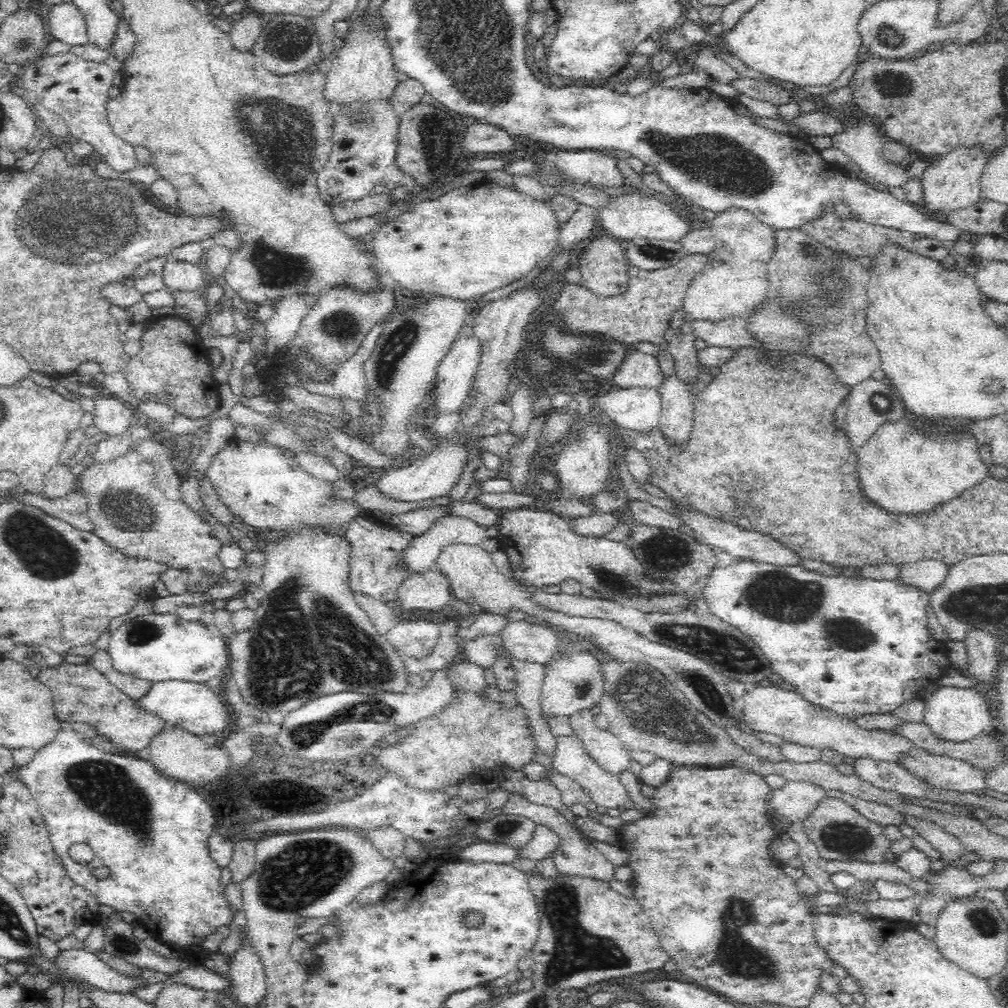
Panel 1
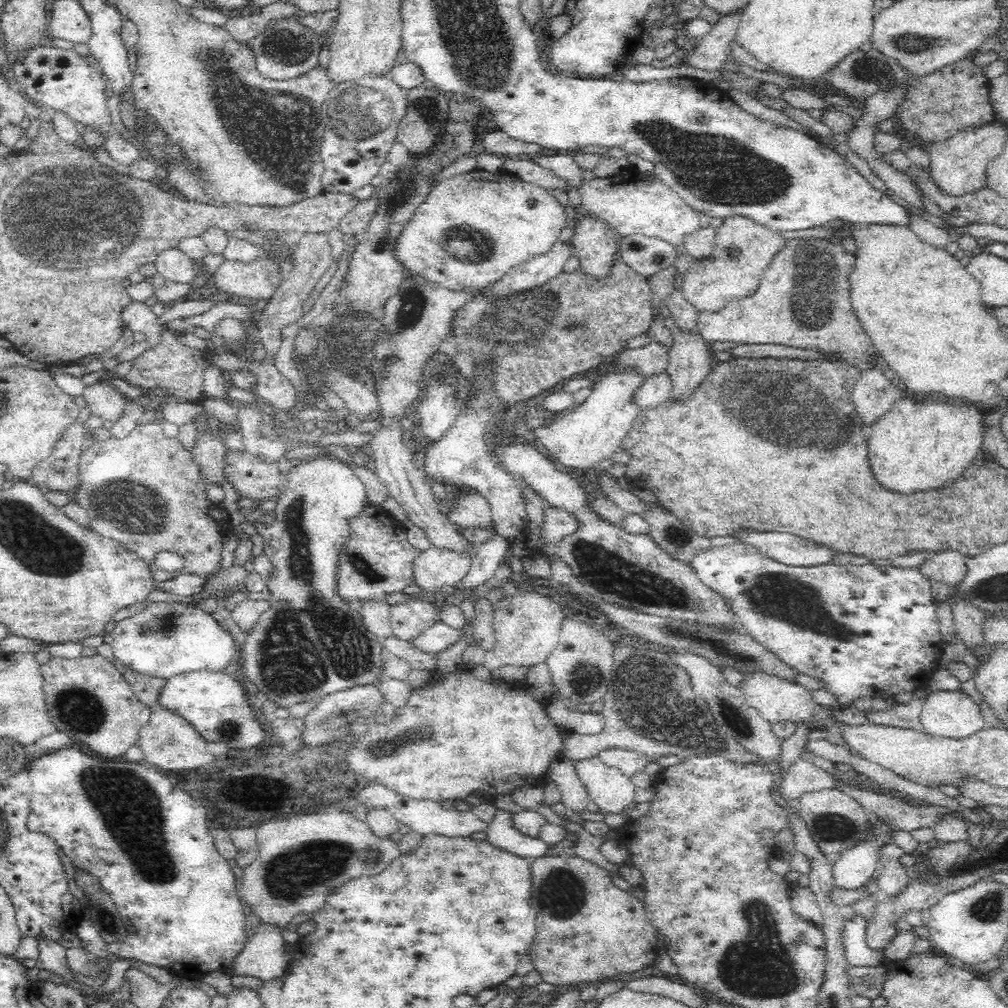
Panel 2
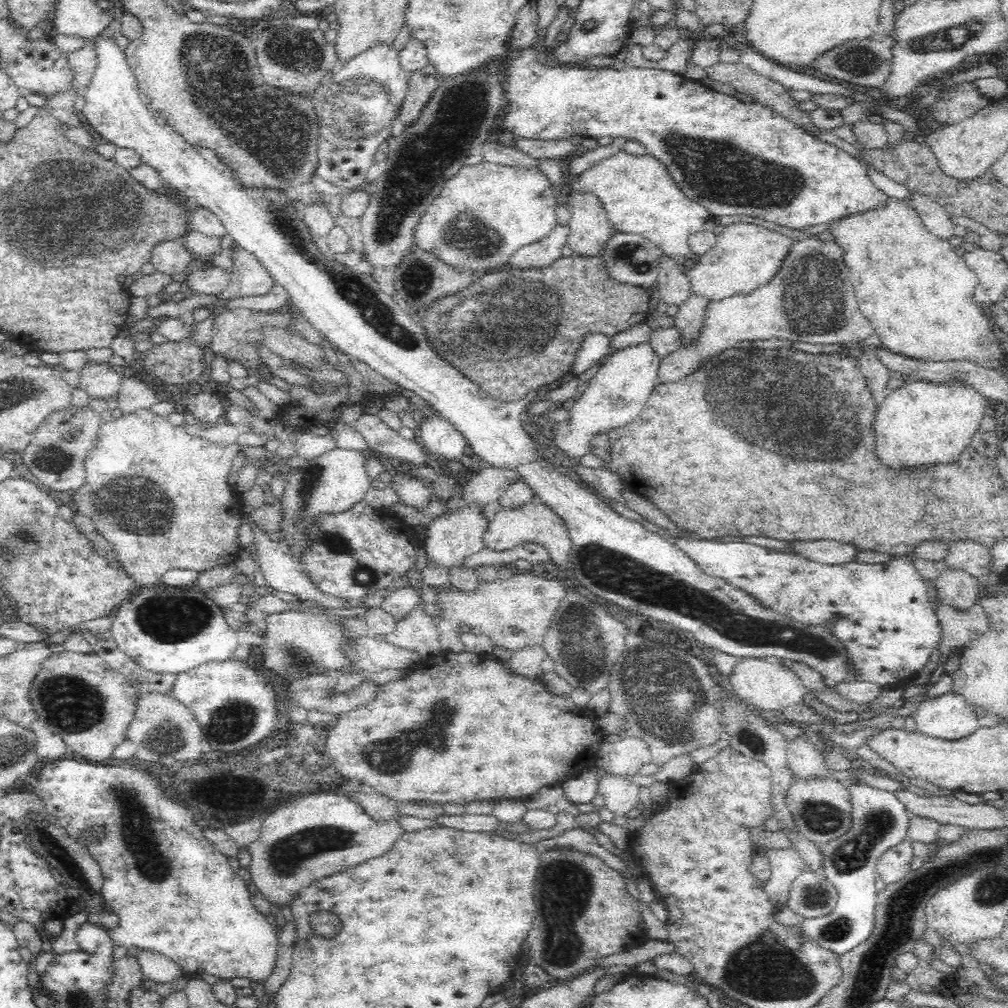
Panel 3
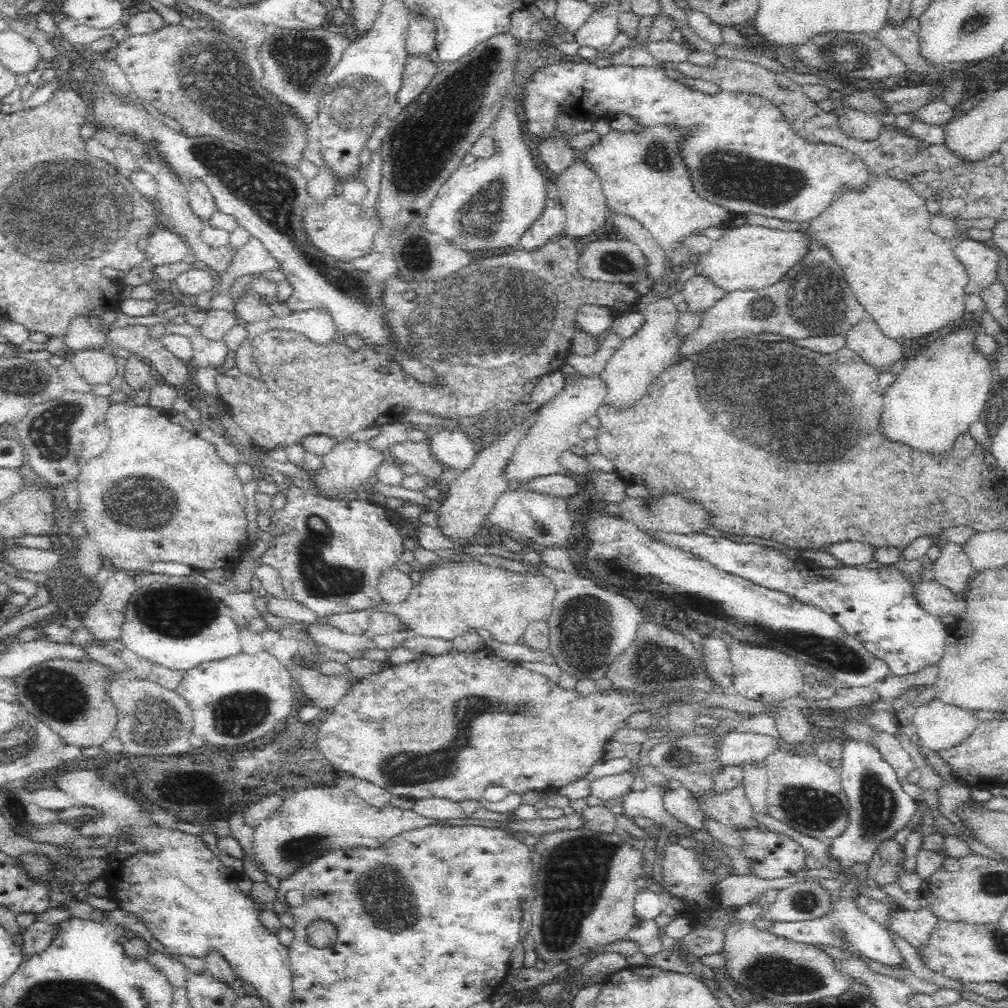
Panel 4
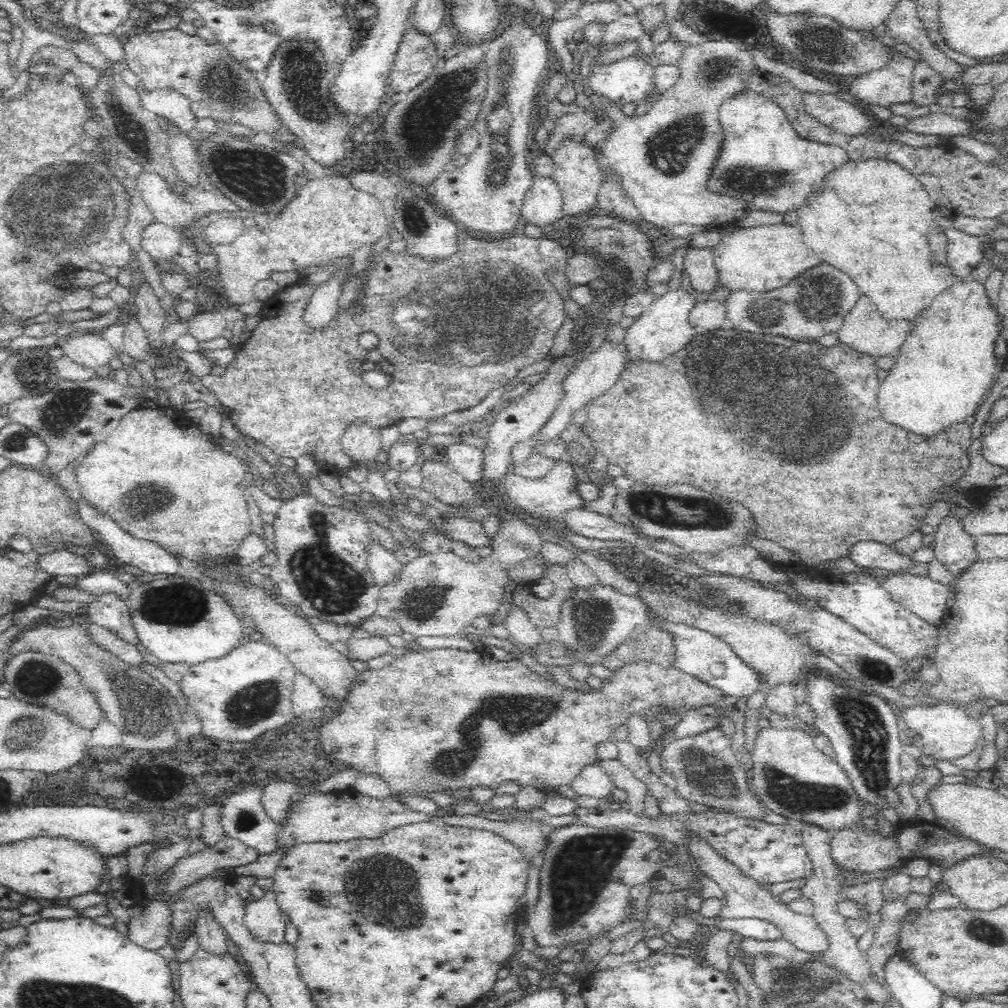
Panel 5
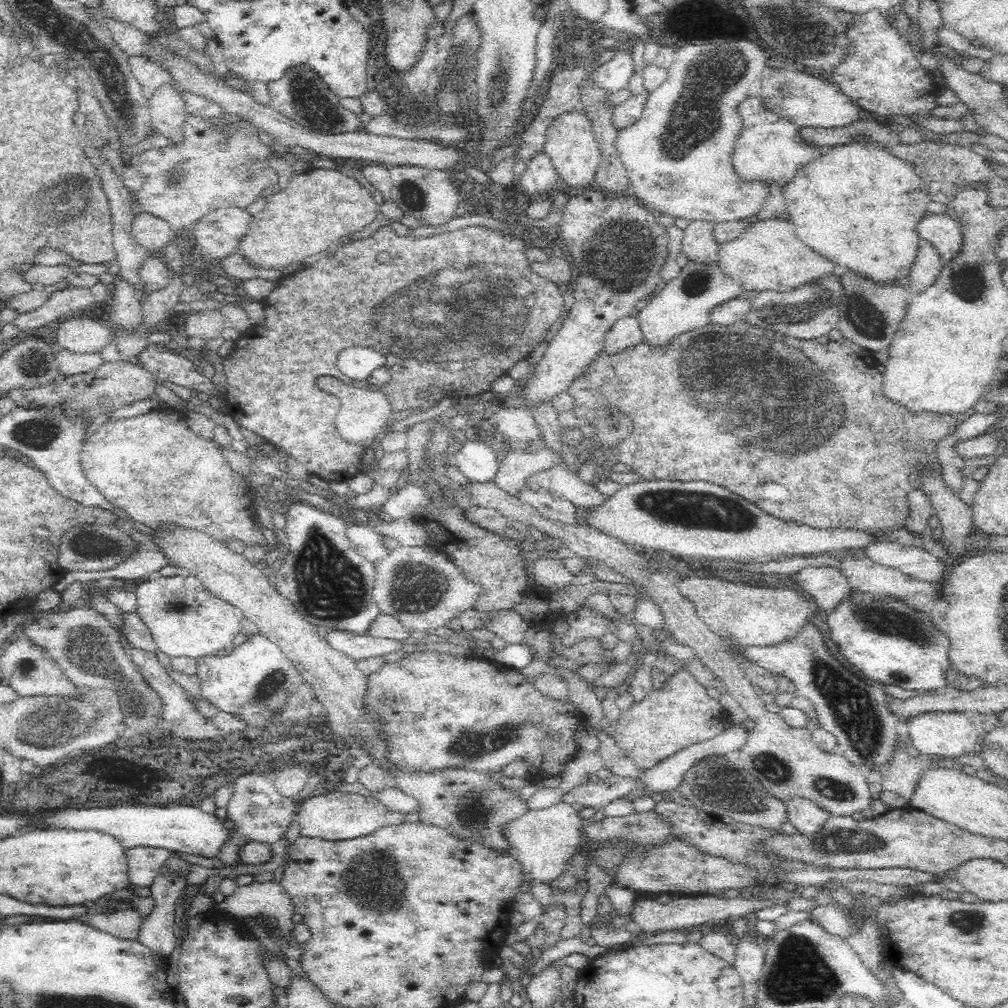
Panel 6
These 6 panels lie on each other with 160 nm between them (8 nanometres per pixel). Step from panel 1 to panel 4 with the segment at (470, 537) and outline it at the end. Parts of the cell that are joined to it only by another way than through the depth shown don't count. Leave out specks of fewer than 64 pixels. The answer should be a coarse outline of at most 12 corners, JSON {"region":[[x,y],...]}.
{"region":[[576,374],[537,408],[506,466],[511,485],[558,473],[579,427],[607,398]]}

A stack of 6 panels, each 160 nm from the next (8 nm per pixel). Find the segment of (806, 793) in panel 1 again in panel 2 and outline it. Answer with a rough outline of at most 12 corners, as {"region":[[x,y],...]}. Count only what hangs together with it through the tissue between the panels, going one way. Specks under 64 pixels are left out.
{"region":[[798,758],[777,781],[776,794],[794,800],[840,786],[840,780]]}

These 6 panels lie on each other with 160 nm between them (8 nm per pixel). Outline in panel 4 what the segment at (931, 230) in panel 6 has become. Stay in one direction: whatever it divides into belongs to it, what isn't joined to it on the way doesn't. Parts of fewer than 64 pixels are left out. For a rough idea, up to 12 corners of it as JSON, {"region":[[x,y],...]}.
{"region":[[955,240],[954,257],[979,295],[998,278],[999,254],[985,242]]}

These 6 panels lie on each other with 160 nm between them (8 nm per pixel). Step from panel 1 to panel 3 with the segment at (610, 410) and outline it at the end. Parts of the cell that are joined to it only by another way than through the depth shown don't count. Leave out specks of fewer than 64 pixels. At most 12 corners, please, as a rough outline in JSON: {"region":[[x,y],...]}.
{"region":[[794,241],[771,282],[710,302],[658,383],[742,341],[873,341],[834,241]]}

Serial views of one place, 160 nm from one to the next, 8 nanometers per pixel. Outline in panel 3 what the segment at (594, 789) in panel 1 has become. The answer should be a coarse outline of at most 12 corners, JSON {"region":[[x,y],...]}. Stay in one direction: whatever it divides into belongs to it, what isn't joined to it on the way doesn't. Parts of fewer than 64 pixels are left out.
{"region":[[608,774],[599,785],[606,809],[630,816],[642,808],[639,788]]}

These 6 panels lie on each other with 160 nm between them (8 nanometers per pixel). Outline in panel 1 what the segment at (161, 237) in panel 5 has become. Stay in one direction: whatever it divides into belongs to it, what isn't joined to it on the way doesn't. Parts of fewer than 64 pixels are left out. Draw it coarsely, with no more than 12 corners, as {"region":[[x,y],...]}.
{"region":[[169,258],[163,284],[195,291],[207,283],[202,265]]}

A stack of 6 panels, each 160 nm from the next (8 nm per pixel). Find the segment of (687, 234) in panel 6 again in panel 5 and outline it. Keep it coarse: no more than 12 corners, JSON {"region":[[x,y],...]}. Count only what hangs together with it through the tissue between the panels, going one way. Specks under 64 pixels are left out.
{"region":[[688,245],[684,269],[692,288],[712,293],[718,284],[711,247]]}

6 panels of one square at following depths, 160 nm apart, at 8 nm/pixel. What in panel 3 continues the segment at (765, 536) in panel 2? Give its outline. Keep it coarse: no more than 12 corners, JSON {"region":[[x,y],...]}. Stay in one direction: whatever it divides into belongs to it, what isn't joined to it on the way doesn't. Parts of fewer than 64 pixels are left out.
{"region":[[836,540],[790,542],[796,555],[831,565],[862,551]]}

